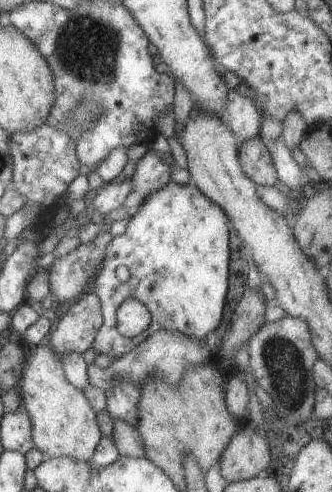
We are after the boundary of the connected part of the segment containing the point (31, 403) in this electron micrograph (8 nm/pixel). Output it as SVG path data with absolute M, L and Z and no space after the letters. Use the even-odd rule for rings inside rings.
M26 344L24 352L25 363L18 392L21 407L27 411L31 421L34 447L45 457L90 461L103 436L97 423L97 412L89 405L82 390L67 381L62 360L51 347Z

